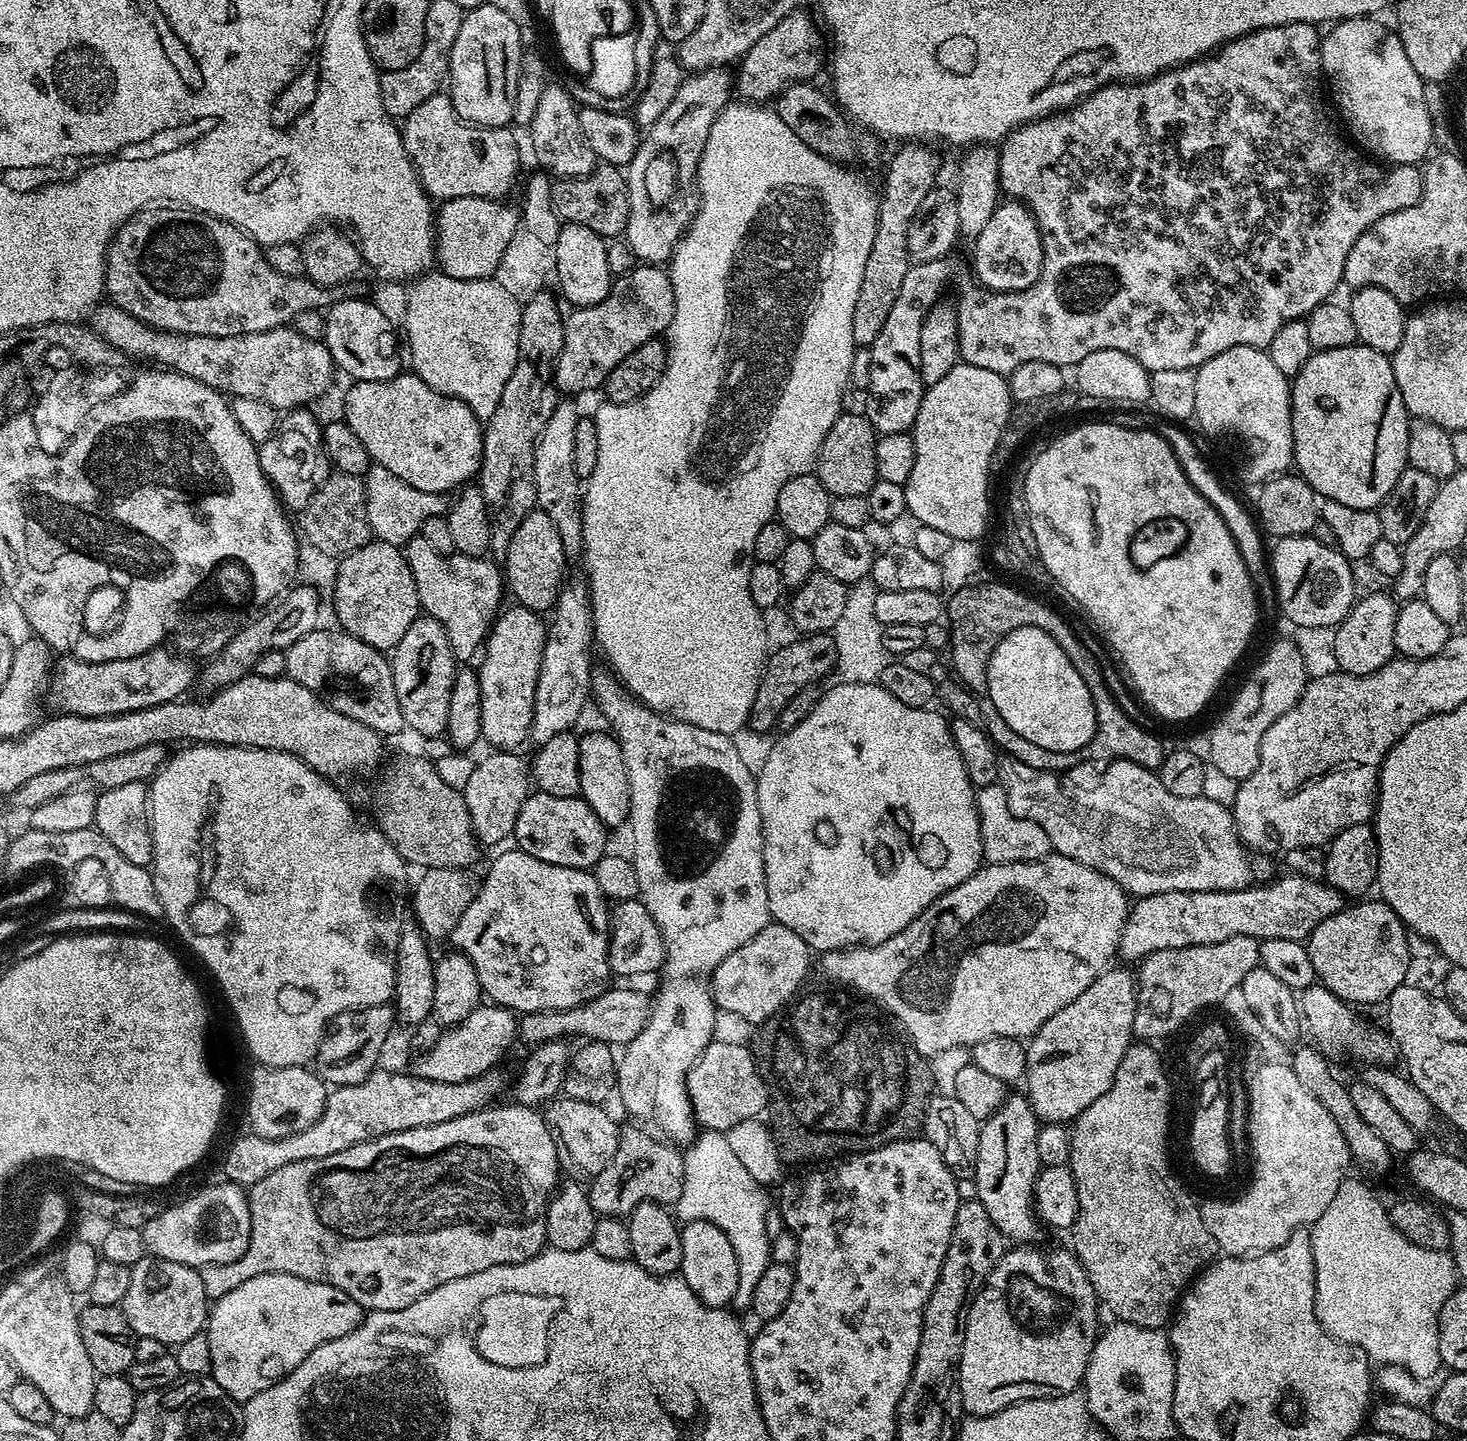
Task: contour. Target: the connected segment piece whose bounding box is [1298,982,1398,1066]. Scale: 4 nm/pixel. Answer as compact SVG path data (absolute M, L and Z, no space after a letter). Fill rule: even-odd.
M1319 982L1312 983L1301 991L1298 996L1299 1010L1305 1017L1312 1016L1311 1043L1319 1048L1325 1056L1348 1055L1350 1059L1357 1060L1360 1066L1392 1066L1397 1063L1398 1053L1396 1044L1383 1027L1375 1028L1367 1024L1359 1016L1353 1005L1346 1003Z

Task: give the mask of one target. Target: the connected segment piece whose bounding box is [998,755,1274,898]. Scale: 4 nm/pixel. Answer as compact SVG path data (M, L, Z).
M1001 755L998 760L998 782L1004 787L1006 802L1015 816L1038 822L1038 826L1042 826L1042 830L1046 830L1053 849L1055 849L1059 855L1065 856L1066 858L1074 858L1078 862L1082 862L1086 866L1090 866L1094 870L1106 874L1106 878L1113 880L1121 890L1128 893L1129 897L1139 898L1141 896L1153 896L1154 894L1162 894L1163 892L1242 890L1243 888L1251 888L1257 884L1262 884L1273 879L1273 857L1263 852L1257 852L1241 842L1240 835L1236 832L1236 823L1232 821L1232 813L1229 805L1219 804L1206 795L1195 796L1194 798L1178 798L1178 794L1170 794L1170 790L1166 790L1166 786L1162 786L1159 775L1157 775L1153 769L1143 768L1129 760L1114 760L1105 768L1108 769L1104 772L1104 784L1098 785L1097 788L1088 788L1083 792L1080 788L1067 788L1067 786L1060 781L1061 777L1057 775L1057 773L1036 772L1030 766L1018 762L1012 756Z

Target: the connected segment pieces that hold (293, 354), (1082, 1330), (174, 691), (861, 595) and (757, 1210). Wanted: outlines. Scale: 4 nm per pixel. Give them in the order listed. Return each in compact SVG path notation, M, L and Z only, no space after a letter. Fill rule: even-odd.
M104 302L91 313L90 327L125 357L157 360L157 365L201 380L216 392L229 397L258 398L277 410L308 406L317 392L328 385L334 369L332 355L323 340L302 338L291 326L241 336L187 336L158 329L135 320L126 310Z
M1012 1246L1005 1251L1004 1256L990 1270L990 1274L984 1280L980 1292L974 1298L970 1306L970 1314L966 1322L966 1342L962 1346L962 1358L960 1359L960 1393L964 1403L965 1413L969 1417L992 1416L995 1412L1006 1410L1012 1404L1021 1404L1032 1399L1046 1399L1056 1395L1066 1395L1077 1391L1084 1383L1084 1375L1090 1362L1090 1354L1096 1345L1098 1327L1096 1328L1096 1308L1098 1301L1096 1291L1086 1274L1086 1270L1080 1265L1080 1259L1075 1252L1064 1248L1052 1248L1048 1253L1040 1246Z
M167 647L152 648L146 654L138 654L134 658L115 660L114 662L98 662L91 664L85 660L64 658L60 669L53 671L50 683L46 688L46 696L53 704L55 711L70 716L113 716L127 712L141 712L144 708L165 704L171 700L179 700L184 692L197 679L198 672L191 659L177 655L175 651L167 652Z
M868 582L853 584L849 587L842 618L835 622L832 634L837 642L837 653L840 657L841 681L847 684L877 683L886 666L892 663L892 657L882 643L883 625L874 614L875 587Z
M704 1130L687 1145L682 1198L678 1198L674 1212L685 1221L714 1222L730 1238L730 1246L734 1246L738 1258L738 1290L734 1301L737 1309L751 1309L754 1286L772 1259L772 1246L766 1236L766 1214L770 1207L767 1194L765 1186L755 1181L738 1162L725 1133Z

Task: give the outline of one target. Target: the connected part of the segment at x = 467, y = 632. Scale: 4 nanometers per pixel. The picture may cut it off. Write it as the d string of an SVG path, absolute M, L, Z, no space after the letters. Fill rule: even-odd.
M421 534L408 541L406 555L414 586L418 586L421 609L442 622L442 630L446 630L446 638L457 661L468 662L475 652L477 655L481 651L501 611L500 599L506 596L506 580L501 565L495 559L483 556L443 556L432 549Z

